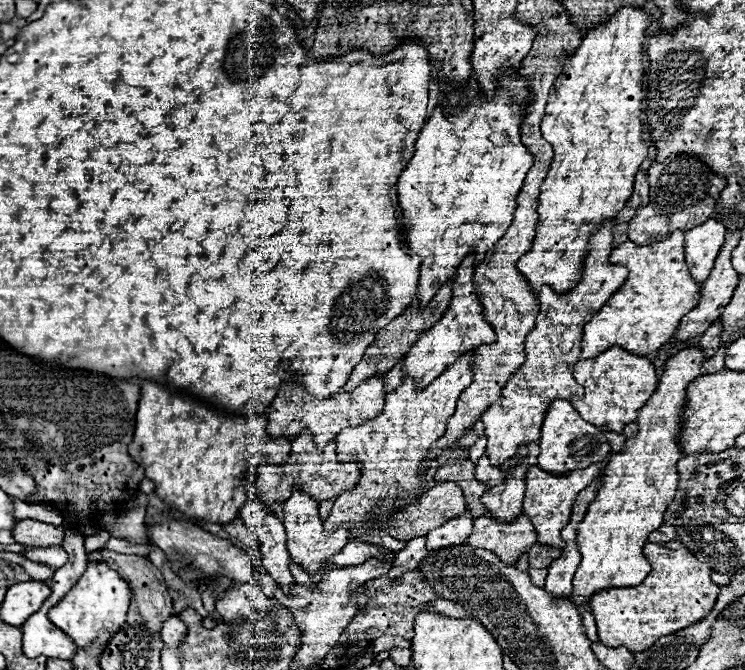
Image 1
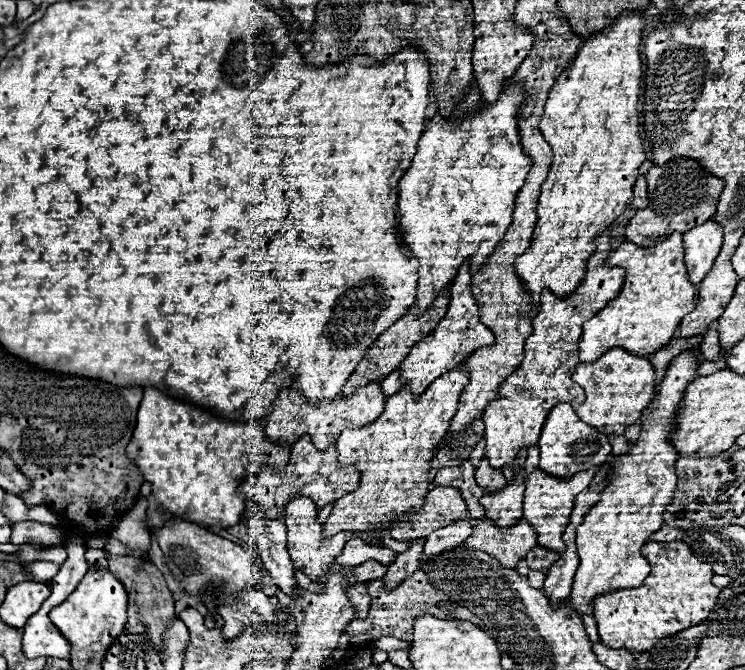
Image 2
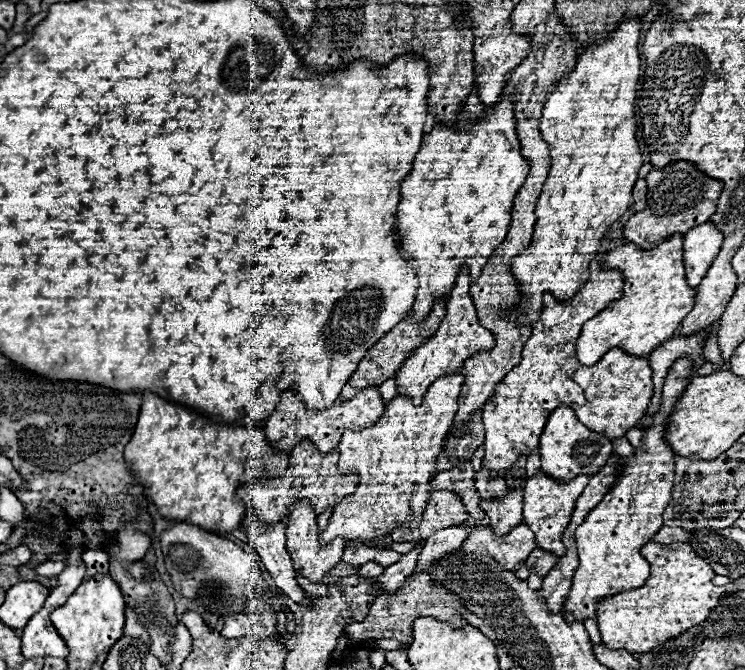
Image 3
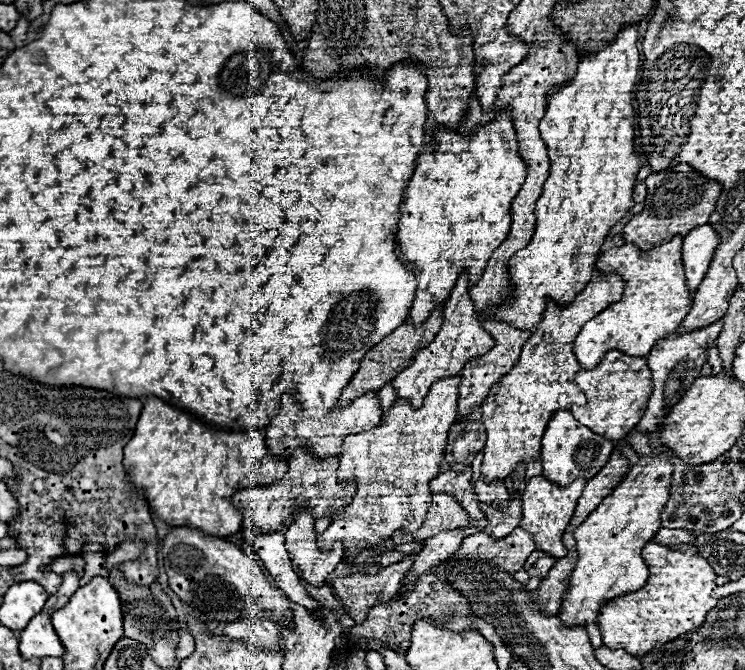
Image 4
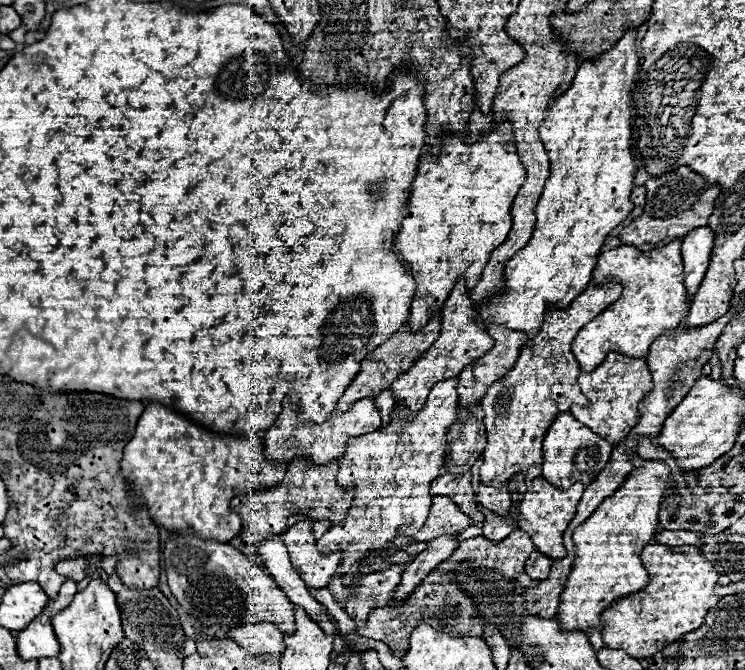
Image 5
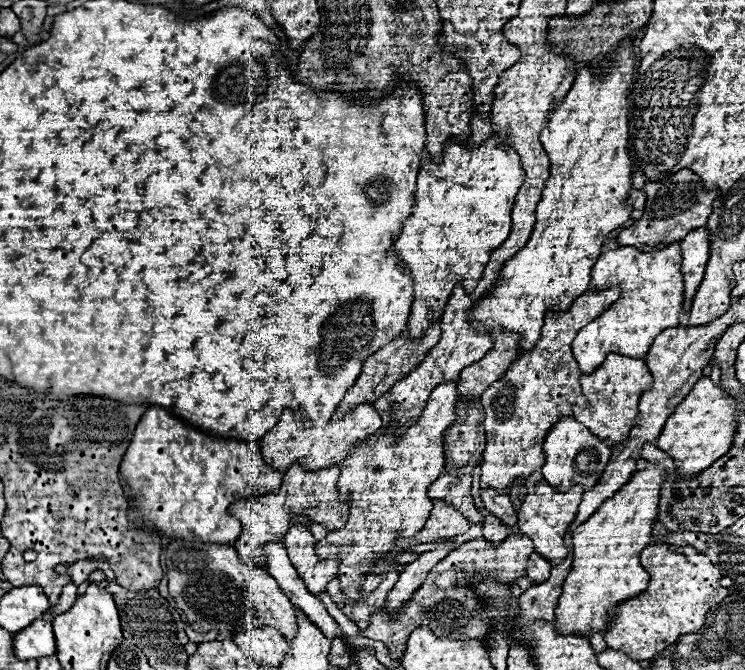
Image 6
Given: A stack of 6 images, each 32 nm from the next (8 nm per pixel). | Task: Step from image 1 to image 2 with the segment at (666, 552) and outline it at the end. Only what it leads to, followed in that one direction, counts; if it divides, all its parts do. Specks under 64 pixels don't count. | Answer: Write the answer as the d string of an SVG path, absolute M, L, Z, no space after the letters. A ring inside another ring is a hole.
M648 542L644 556L652 566L646 584L604 594L594 600L594 618L598 622L600 640L602 644L608 644L608 648L646 652L656 646L658 640L664 640L664 636L674 636L692 624L702 624L722 592L722 588L710 582L714 576L712 566L698 560L684 542Z

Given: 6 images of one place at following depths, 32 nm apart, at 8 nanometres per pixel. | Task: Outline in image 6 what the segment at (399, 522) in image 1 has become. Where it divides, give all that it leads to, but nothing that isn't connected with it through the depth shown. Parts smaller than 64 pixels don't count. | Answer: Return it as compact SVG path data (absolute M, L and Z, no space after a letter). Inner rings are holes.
M434 502L434 510L432 510L426 526L420 530L420 534L416 534L414 538L400 538L400 540L396 540L396 546L406 550L416 544L428 544L432 540L460 536L460 534L468 532L468 528L470 528L470 522L464 516L460 516L460 512L456 512L450 504Z

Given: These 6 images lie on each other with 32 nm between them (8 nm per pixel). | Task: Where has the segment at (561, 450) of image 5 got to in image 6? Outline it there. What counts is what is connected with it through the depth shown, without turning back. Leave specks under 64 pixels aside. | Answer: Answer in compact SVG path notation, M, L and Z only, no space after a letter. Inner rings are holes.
M562 418L558 424L554 424L554 428L548 432L544 440L546 454L546 462L542 466L544 480L548 480L548 484L552 484L554 488L560 488L560 492L566 492L568 488L572 488L572 484L580 484L586 492L588 488L592 488L592 484L596 484L596 480L600 480L610 460L610 452L612 450L604 442L592 436L574 418Z

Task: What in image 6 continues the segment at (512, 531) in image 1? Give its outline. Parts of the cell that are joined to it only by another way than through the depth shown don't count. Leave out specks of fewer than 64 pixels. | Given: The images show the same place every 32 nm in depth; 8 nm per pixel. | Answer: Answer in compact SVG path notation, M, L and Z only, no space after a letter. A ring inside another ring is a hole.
M510 534L498 548L492 548L486 540L472 540L450 552L448 558L460 556L460 564L472 562L484 576L512 586L526 574L526 562L532 552L534 546L528 536Z

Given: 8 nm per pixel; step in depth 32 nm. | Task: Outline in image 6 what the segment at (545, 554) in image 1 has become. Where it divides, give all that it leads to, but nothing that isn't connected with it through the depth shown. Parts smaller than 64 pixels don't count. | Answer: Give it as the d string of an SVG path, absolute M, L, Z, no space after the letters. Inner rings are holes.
M534 552L534 554L530 554L526 576L532 580L532 584L542 584L544 580L548 580L550 568L552 568L552 564L546 558L542 558L540 554Z

